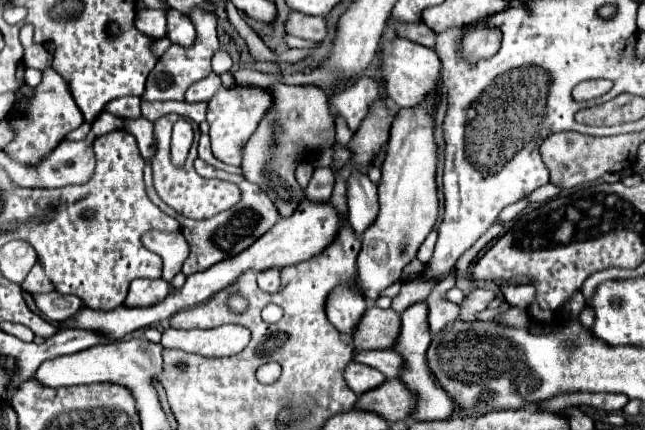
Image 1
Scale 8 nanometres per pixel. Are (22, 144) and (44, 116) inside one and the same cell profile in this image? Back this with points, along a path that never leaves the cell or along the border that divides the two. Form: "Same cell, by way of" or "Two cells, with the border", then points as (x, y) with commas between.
Same cell, by way of (31, 128)

